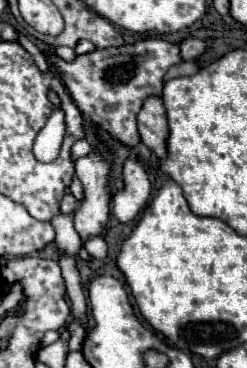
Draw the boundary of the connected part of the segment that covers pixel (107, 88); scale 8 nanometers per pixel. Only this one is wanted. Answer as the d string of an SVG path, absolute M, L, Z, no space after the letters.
M147 38L135 44L125 44L121 48L95 50L83 56L77 56L73 62L65 62L57 56L51 56L49 62L55 66L57 74L69 88L69 94L81 114L93 120L99 128L111 134L121 144L133 148L141 142L137 132L137 112L141 110L145 98L161 96L165 72L181 62L179 46L161 40Z

